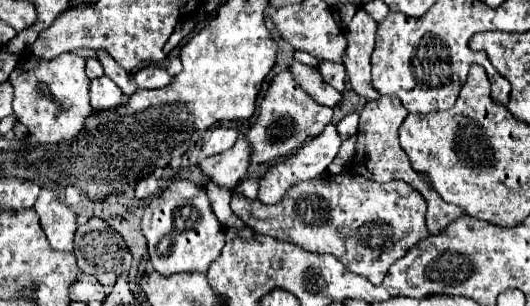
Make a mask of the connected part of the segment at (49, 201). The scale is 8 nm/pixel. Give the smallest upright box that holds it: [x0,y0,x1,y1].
[35,189,75,253]

